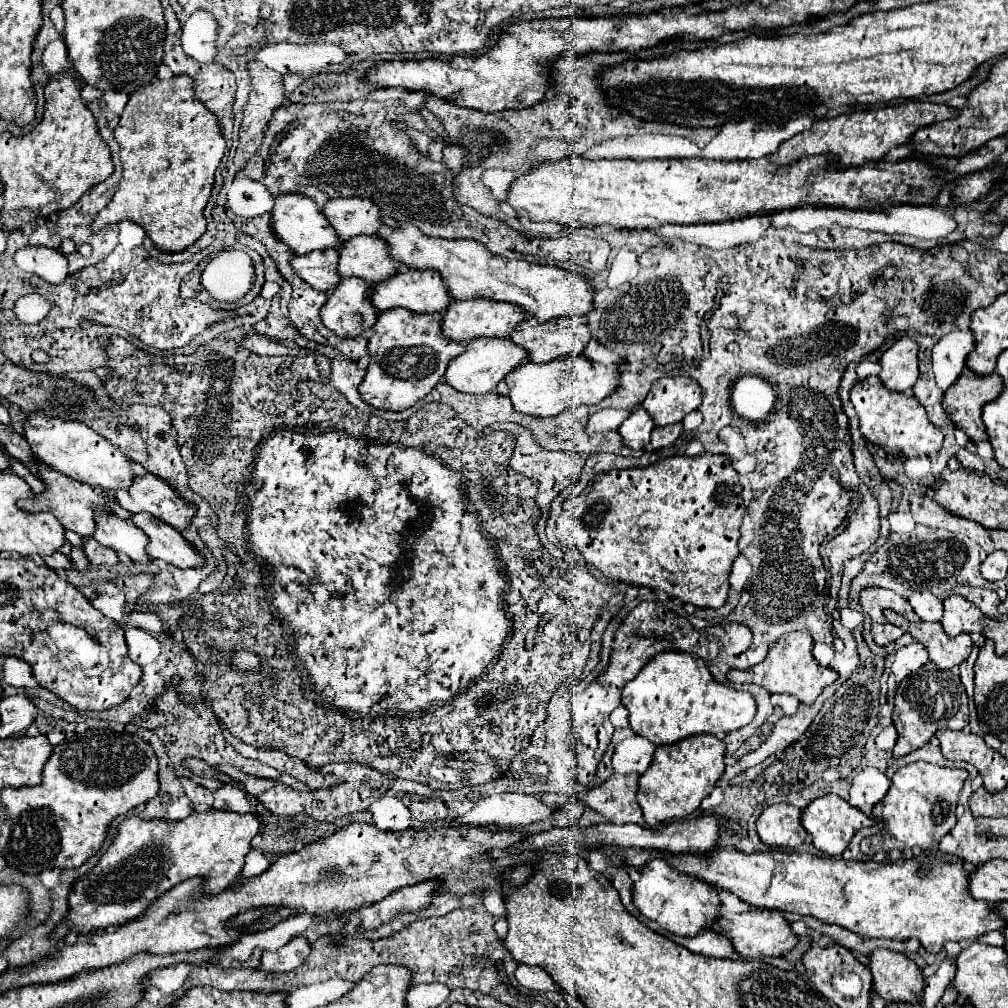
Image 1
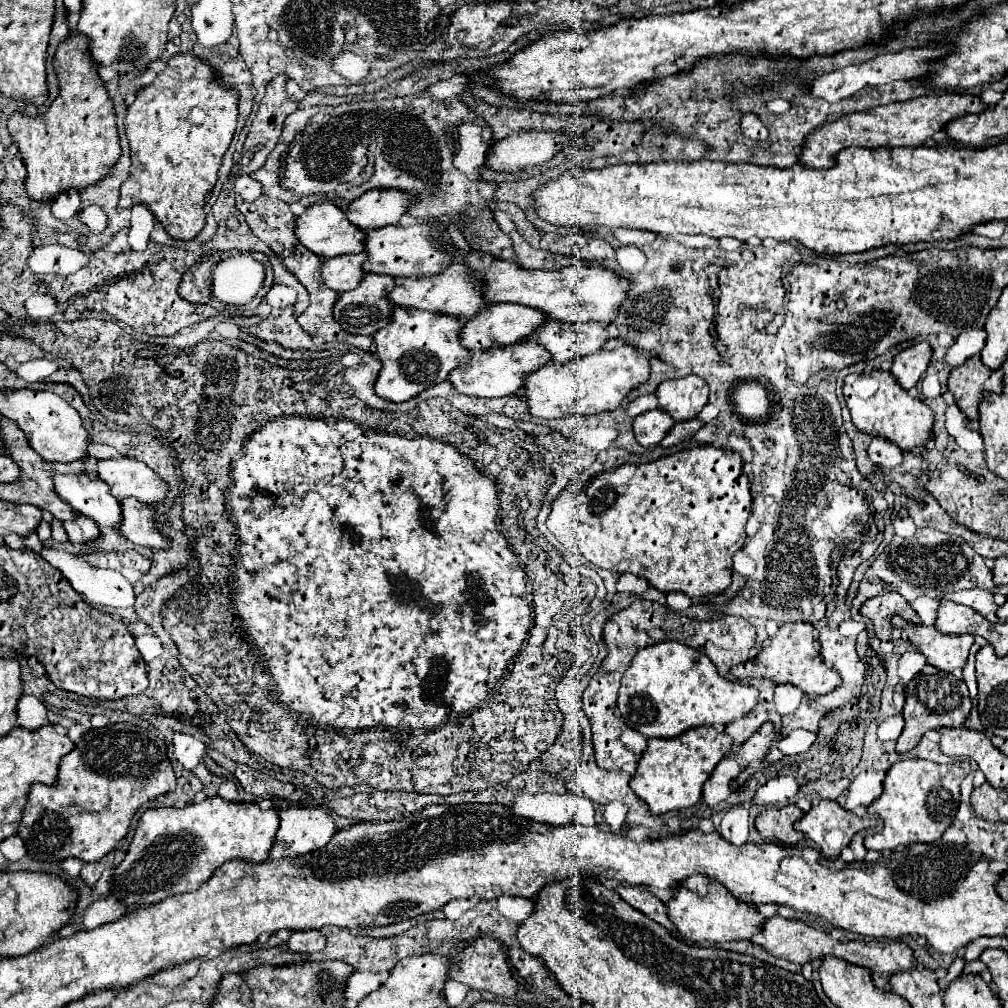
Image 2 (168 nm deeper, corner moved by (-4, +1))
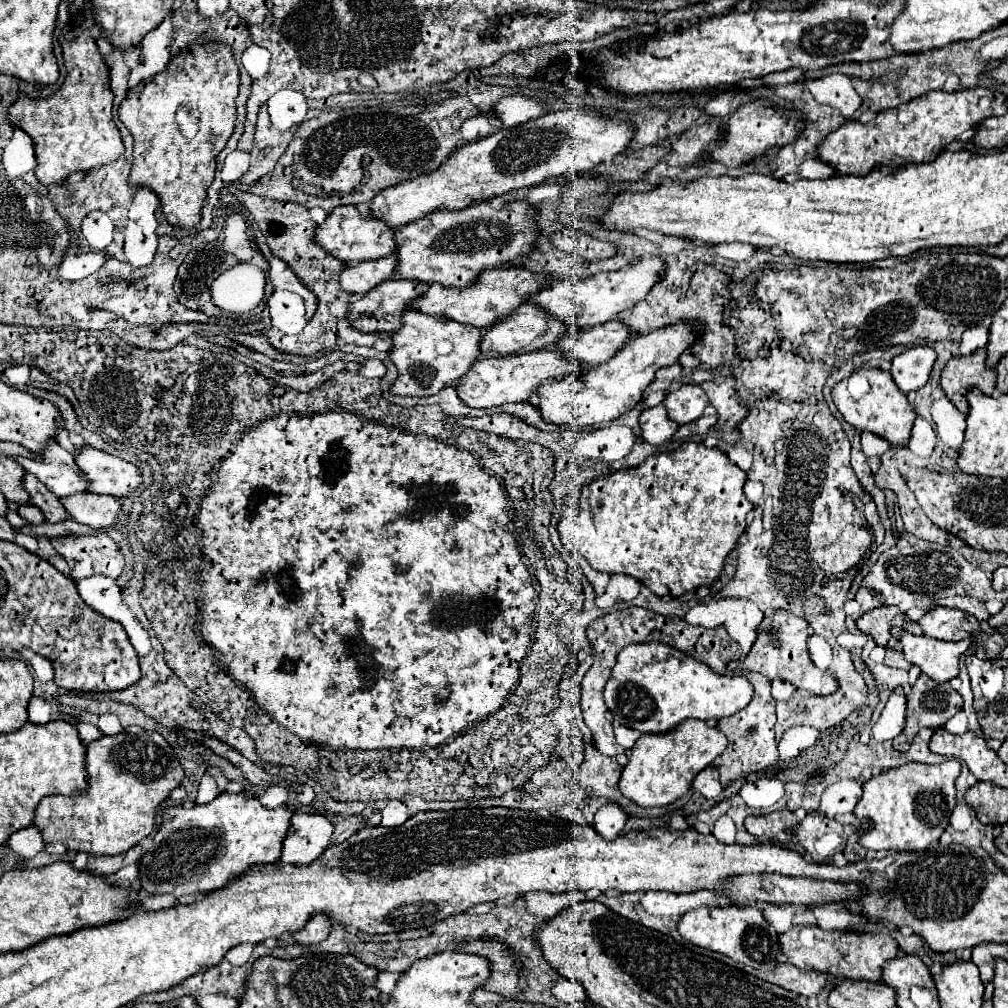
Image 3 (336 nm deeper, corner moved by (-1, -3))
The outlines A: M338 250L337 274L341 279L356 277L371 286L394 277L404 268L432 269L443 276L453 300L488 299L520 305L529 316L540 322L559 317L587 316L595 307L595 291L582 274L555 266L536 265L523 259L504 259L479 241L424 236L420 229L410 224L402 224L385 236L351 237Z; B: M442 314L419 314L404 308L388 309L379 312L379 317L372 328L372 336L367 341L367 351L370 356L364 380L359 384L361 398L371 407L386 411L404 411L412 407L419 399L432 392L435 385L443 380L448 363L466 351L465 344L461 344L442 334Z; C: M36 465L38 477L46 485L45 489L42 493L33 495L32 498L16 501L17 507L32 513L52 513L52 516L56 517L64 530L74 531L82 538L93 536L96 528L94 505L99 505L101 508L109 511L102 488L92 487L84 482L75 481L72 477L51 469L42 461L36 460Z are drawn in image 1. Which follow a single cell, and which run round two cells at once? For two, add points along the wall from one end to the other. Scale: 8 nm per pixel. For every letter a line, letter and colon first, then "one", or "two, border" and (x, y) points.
A: two, border (385, 236), (384, 240), (387, 243), (388, 252), (397, 258), (404, 267)
B: one
C: one

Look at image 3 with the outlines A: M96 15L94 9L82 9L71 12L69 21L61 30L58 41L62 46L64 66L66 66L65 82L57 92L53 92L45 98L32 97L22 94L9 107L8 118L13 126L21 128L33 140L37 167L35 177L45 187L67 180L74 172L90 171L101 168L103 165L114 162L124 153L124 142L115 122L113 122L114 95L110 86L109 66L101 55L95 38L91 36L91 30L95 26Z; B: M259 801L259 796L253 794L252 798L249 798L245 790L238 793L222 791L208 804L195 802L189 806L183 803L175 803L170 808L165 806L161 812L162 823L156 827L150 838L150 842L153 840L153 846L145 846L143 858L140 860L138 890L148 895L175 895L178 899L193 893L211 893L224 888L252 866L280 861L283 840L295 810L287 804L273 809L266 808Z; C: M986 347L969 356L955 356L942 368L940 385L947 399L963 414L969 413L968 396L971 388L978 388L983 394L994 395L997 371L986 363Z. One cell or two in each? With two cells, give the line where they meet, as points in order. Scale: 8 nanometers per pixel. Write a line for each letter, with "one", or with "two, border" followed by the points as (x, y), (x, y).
A: one
B: one
C: one

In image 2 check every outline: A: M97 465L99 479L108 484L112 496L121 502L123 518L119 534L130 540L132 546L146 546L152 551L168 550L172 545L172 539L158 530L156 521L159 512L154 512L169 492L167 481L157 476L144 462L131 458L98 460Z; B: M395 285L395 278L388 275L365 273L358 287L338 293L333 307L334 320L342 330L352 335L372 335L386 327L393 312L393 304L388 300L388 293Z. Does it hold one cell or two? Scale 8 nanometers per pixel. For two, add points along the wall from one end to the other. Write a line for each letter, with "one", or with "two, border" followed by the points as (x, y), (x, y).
A: two, border (121, 503), (126, 497), (135, 497), (139, 501), (156, 506)
B: one

